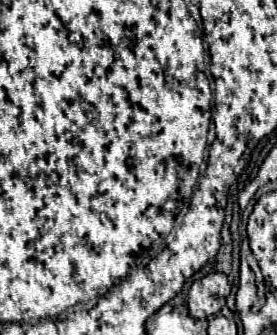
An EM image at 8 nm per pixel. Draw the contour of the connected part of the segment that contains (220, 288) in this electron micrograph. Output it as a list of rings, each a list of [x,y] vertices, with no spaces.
[[[210,272],[200,280],[194,280],[188,292],[188,310],[194,318],[212,318],[226,304],[230,292],[230,280],[222,272]]]

